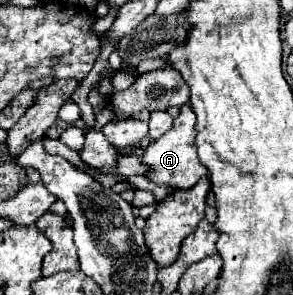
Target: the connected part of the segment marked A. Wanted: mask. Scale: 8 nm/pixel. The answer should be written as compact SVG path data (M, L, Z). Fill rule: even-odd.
M189 104L181 106L179 116L173 122L173 128L169 132L165 132L161 138L153 140L147 150L145 156L141 158L147 166L149 166L149 178L157 184L171 184L175 188L181 190L189 190L193 188L203 176L207 176L205 166L201 166L201 160L197 158L197 148L195 148L195 114L191 110Z

